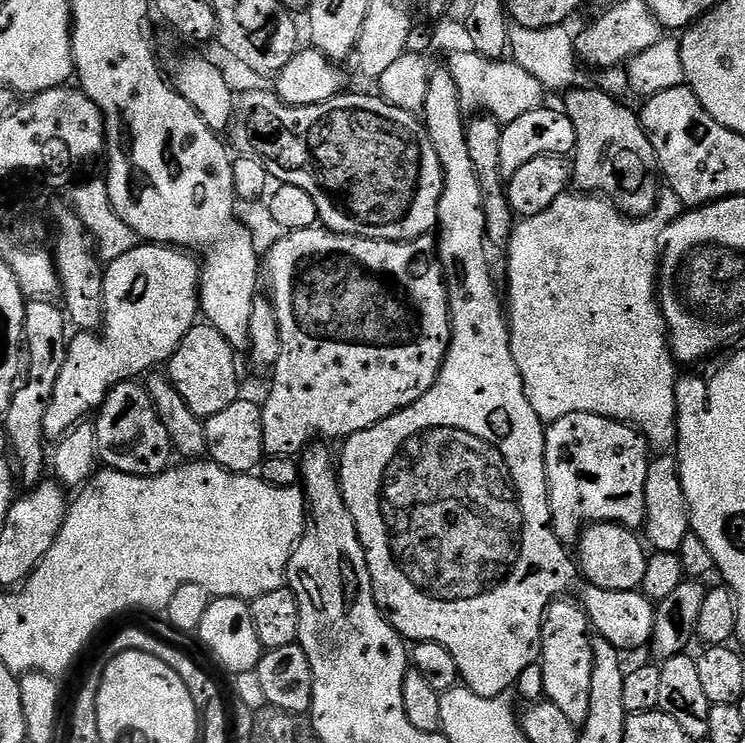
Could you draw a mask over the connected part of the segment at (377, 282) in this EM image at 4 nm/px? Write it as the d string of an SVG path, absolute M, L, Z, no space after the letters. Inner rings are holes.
M317 226L289 232L281 237L281 240L269 250L268 256L266 252L262 260L262 280L266 288L268 284L269 294L267 295L278 318L280 357L275 368L271 369L272 389L269 390L268 397L262 400L260 413L265 457L296 458L319 437L316 436L319 432L325 436L323 437L325 441L340 442L390 418L398 410L418 402L418 398L422 398L422 394L426 394L426 390L434 386L440 368L444 365L444 359L452 341L452 315L448 312L448 282L444 278L444 268L440 265L438 240L435 235L419 236L416 240L371 240L361 236L347 236L341 232L332 232L329 228Z

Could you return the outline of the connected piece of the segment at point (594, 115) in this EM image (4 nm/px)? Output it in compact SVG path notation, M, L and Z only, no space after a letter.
M576 86L563 93L562 108L568 113L570 122L574 122L574 134L576 135L574 149L576 160L571 161L572 178L575 187L581 193L603 194L616 205L616 209L629 218L649 216L656 208L656 201L660 199L662 191L662 176L658 171L654 146L644 132L641 117L637 113L635 116L626 105L619 104L612 96L615 95L611 91L601 90L596 86L593 88Z

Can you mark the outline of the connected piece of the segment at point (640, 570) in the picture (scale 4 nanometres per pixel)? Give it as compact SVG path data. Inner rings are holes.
M601 522L590 524L580 534L578 549L578 568L588 579L587 583L594 588L607 592L634 592L643 585L646 578L646 562L648 556L644 552L645 545L641 537L631 528L622 524ZM640 540L641 544L640 545Z

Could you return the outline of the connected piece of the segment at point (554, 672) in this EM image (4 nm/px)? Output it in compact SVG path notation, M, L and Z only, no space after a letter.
M568 599L553 600L544 615L538 663L542 668L547 703L558 706L558 710L562 710L562 714L566 714L566 718L570 718L572 724L583 726L590 714L590 674L594 662L592 653L594 636L590 631L588 609L579 599Z

